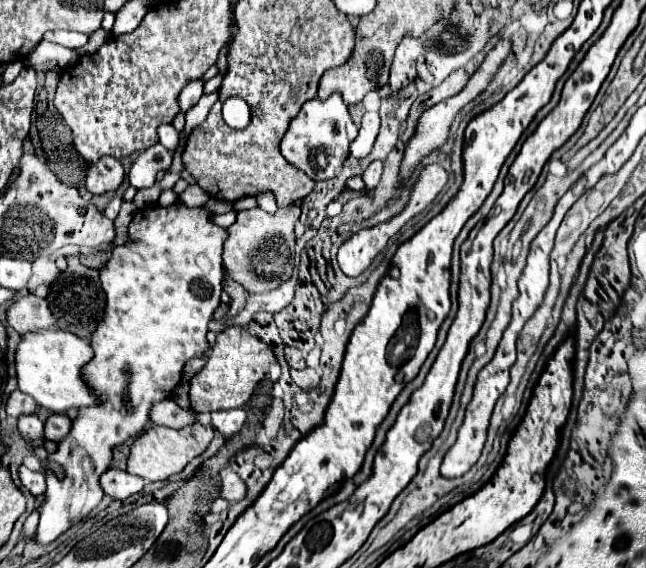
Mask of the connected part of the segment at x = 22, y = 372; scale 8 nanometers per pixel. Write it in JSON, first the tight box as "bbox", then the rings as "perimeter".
{"bbox":[15,329,101,413],"perimeter":[[[49,329],[41,333],[27,333],[23,335],[15,355],[19,389],[31,395],[41,407],[53,413],[65,413],[69,409],[97,405],[101,403],[101,399],[81,379],[81,367],[91,359],[93,359],[93,351],[89,341],[69,331]]]}

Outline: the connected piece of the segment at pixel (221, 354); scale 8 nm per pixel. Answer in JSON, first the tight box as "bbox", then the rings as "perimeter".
{"bbox":[189,327,275,413],"perimeter":[[[227,327],[217,335],[217,343],[205,367],[191,377],[189,403],[195,413],[211,413],[219,409],[237,409],[243,407],[255,385],[269,373],[269,365],[275,359],[273,351],[257,337],[253,337],[243,327]]]}

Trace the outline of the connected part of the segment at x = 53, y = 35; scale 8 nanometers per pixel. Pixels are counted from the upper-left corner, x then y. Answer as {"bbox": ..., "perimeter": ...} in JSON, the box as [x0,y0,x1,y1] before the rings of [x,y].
{"bbox":[43,31,87,49],"perimeter":[[[49,31],[47,35],[43,35],[47,41],[53,41],[53,43],[59,43],[59,45],[65,45],[69,49],[79,49],[87,43],[87,35],[83,33],[73,33],[73,31]]]}

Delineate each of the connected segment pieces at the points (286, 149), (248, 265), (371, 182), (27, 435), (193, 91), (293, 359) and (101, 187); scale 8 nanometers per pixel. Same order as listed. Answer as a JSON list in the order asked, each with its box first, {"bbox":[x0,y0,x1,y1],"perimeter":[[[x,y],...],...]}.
[{"bbox":[281,93,357,181],"perimeter":[[[333,93],[325,101],[311,99],[301,107],[299,115],[291,121],[281,141],[281,153],[293,167],[297,167],[299,171],[305,171],[305,175],[311,177],[313,181],[331,179],[347,159],[349,145],[355,137],[357,137],[357,127],[349,117],[349,109],[343,103],[341,95]]]},{"bbox":[223,205,301,293],"perimeter":[[[289,205],[277,209],[275,215],[265,213],[255,207],[249,211],[239,211],[237,221],[229,227],[229,239],[223,247],[223,267],[225,273],[243,285],[249,293],[265,293],[281,285],[283,265],[295,255],[295,233],[293,227],[301,215],[299,205]]]},{"bbox":[363,161,383,189],"perimeter":[[[373,161],[365,173],[363,173],[363,181],[365,181],[365,187],[367,189],[375,189],[379,179],[381,179],[381,173],[383,173],[383,163],[381,161]]]},{"bbox":[19,415,45,447],"perimeter":[[[23,415],[19,419],[19,431],[23,439],[29,443],[29,447],[37,447],[45,437],[43,437],[43,423],[39,421],[37,415]]]},{"bbox":[179,79,205,111],"perimeter":[[[193,79],[191,83],[187,83],[187,87],[181,91],[179,95],[179,107],[181,111],[187,111],[191,109],[203,95],[203,85],[205,85],[205,79]]]},{"bbox":[285,347,307,369],"perimeter":[[[287,347],[285,349],[285,359],[287,359],[289,367],[293,367],[293,369],[305,369],[307,367],[303,353],[301,351],[295,351],[293,347]]]},{"bbox":[85,157,125,195],"perimeter":[[[113,157],[101,159],[99,163],[89,165],[85,187],[93,195],[103,195],[107,191],[117,191],[117,187],[123,183],[123,177],[125,177],[125,171],[121,161]]]}]

